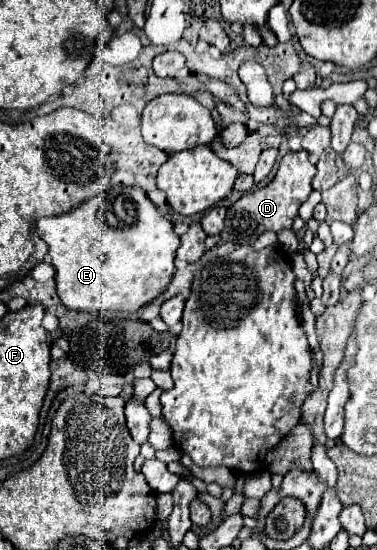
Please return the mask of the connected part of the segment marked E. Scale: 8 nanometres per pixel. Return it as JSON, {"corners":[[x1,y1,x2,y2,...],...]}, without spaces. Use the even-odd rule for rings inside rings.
{"corners":[[126,186,122,194,116,196,94,196,86,202,82,202,78,208,72,208,70,212,58,214,58,216,46,216,40,218,36,222,36,232,38,236,48,244,48,254,52,258,52,266,56,268,56,288,58,288,58,296,62,300,62,304,70,310,82,310,82,312,106,312,106,310,126,310,126,312,136,312,140,306,152,302,158,294,162,294,166,290,166,286,172,280,174,274,174,258,176,258,176,250,180,244,180,236,174,232,172,222,158,210,158,206,146,196,146,192,142,188,134,188,134,186]]}

